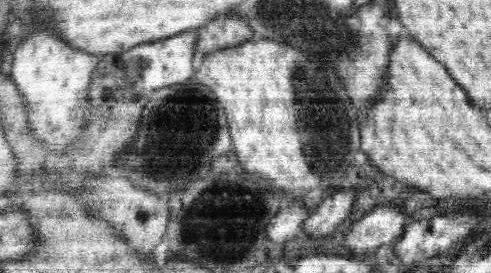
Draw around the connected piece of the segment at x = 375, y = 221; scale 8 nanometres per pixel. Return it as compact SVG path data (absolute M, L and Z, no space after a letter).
M397 199L376 207L368 215L364 215L362 219L356 219L354 227L350 227L350 231L345 236L345 245L348 247L348 251L354 256L373 254L380 245L389 245L398 240L404 233L402 227L406 223L406 218L410 217L406 216L405 209L403 200Z

